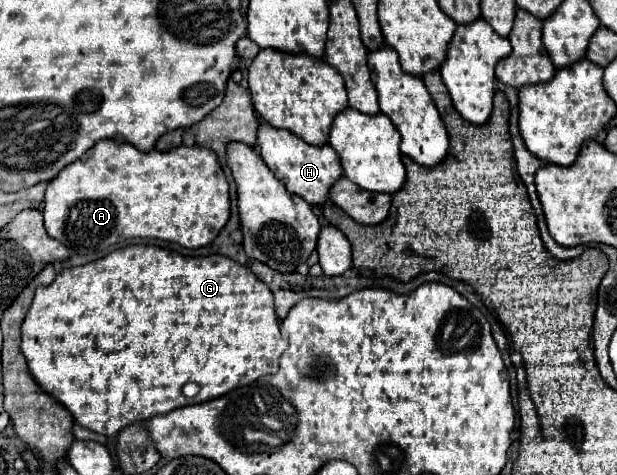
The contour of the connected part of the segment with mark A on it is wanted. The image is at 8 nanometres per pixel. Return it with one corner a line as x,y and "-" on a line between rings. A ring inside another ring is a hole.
99,140
85,156
65,166
45,192
47,234
77,254
93,254
117,244
121,238
159,238
185,248
207,246
231,218
229,184
217,154
205,146
179,146
169,152
139,152
129,144

